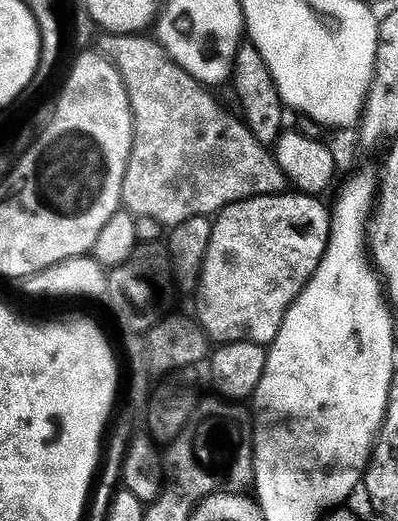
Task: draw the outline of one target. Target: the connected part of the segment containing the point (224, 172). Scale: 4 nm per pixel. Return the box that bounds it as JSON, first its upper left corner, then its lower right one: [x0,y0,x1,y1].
[104,34,288,230]

